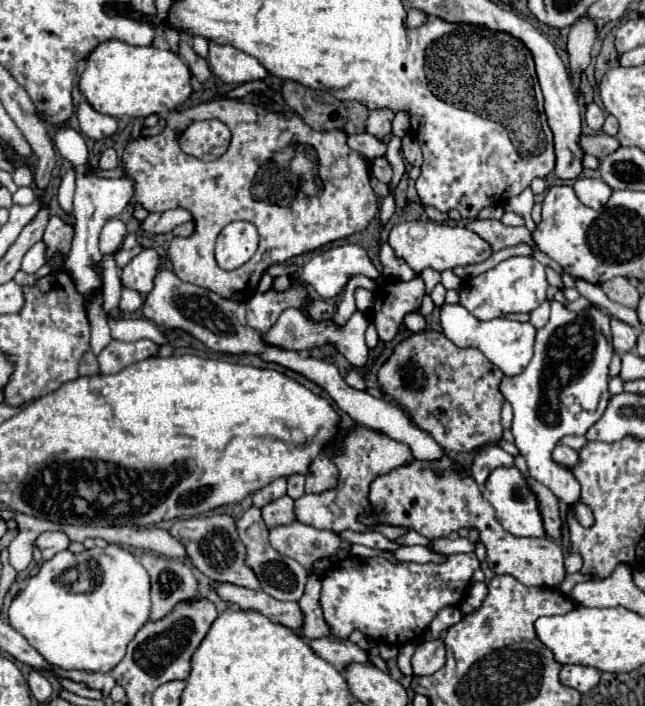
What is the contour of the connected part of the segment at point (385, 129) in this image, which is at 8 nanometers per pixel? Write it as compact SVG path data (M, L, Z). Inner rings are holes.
M381 109L381 111L371 111L369 119L367 119L367 133L375 135L377 139L385 139L387 135L391 135L391 119L393 119L393 111L389 109Z

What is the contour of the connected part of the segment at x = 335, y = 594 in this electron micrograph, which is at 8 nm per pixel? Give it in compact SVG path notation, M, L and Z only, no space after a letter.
M459 553L449 555L443 563L391 563L383 557L347 557L337 561L331 569L325 571L321 581L321 597L319 605L323 609L325 623L331 629L333 637L347 639L353 631L361 631L377 643L403 645L411 639L423 635L429 627L437 611L443 607L457 607L471 583L471 575L479 569L479 559L475 553Z

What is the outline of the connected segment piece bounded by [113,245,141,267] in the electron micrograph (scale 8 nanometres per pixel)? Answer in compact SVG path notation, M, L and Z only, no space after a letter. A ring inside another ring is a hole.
M137 245L137 247L133 247L133 249L129 249L129 251L125 251L125 249L117 249L113 255L115 255L115 263L117 263L117 267L125 267L137 253L141 251L141 247Z

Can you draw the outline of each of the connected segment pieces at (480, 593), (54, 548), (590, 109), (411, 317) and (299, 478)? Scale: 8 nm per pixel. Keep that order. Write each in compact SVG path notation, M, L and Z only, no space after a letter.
M471 583L471 587L469 587L469 595L467 595L465 603L459 605L461 613L463 613L463 615L469 615L469 613L477 611L477 609L481 607L485 595L487 595L487 585L485 585L485 583Z
M45 531L35 539L35 547L39 547L43 551L43 559L51 559L55 553L63 551L69 547L69 537L65 533L59 531Z
M589 103L589 105L587 105L587 111L585 111L585 123L587 123L593 131L601 131L603 121L605 121L605 117L603 117L601 107L597 107L595 103Z
M417 311L407 313L407 315L405 315L405 319L403 319L403 325L405 325L409 331L413 331L413 333L417 333L417 331L421 331L421 329L425 329L425 327L427 327L427 325L425 325L423 315L421 315L421 313L417 313Z
M291 475L287 479L287 495L293 497L293 499L299 499L305 493L303 485L305 485L305 477L303 475Z

